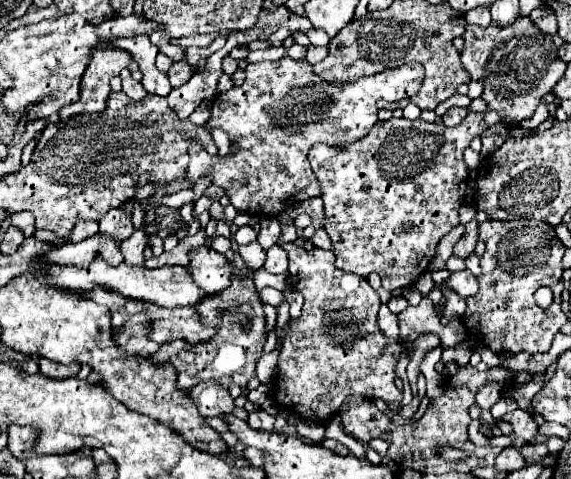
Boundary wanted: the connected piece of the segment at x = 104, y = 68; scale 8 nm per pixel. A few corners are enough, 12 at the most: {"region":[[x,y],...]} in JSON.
{"region":[[120,48],[96,50],[82,76],[80,100],[60,112],[60,120],[102,112],[110,80],[128,64]]}

